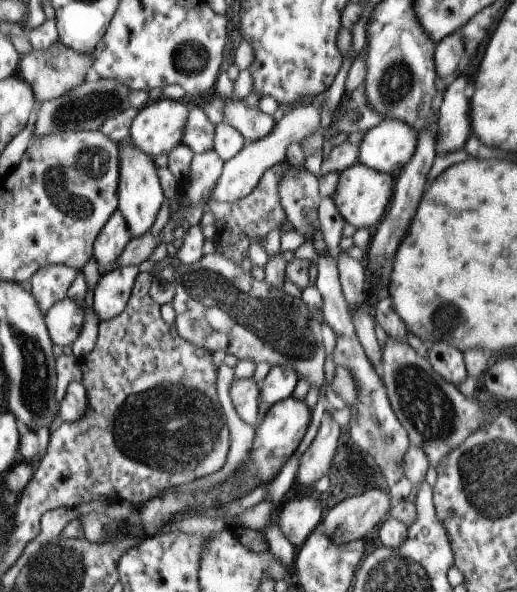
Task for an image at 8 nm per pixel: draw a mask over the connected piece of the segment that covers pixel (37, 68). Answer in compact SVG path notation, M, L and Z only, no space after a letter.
M55 41L51 49L45 51L31 50L20 57L16 74L31 87L34 101L40 105L43 101L63 96L67 91L84 82L85 73L93 63L93 56L87 53L75 53L63 43Z

